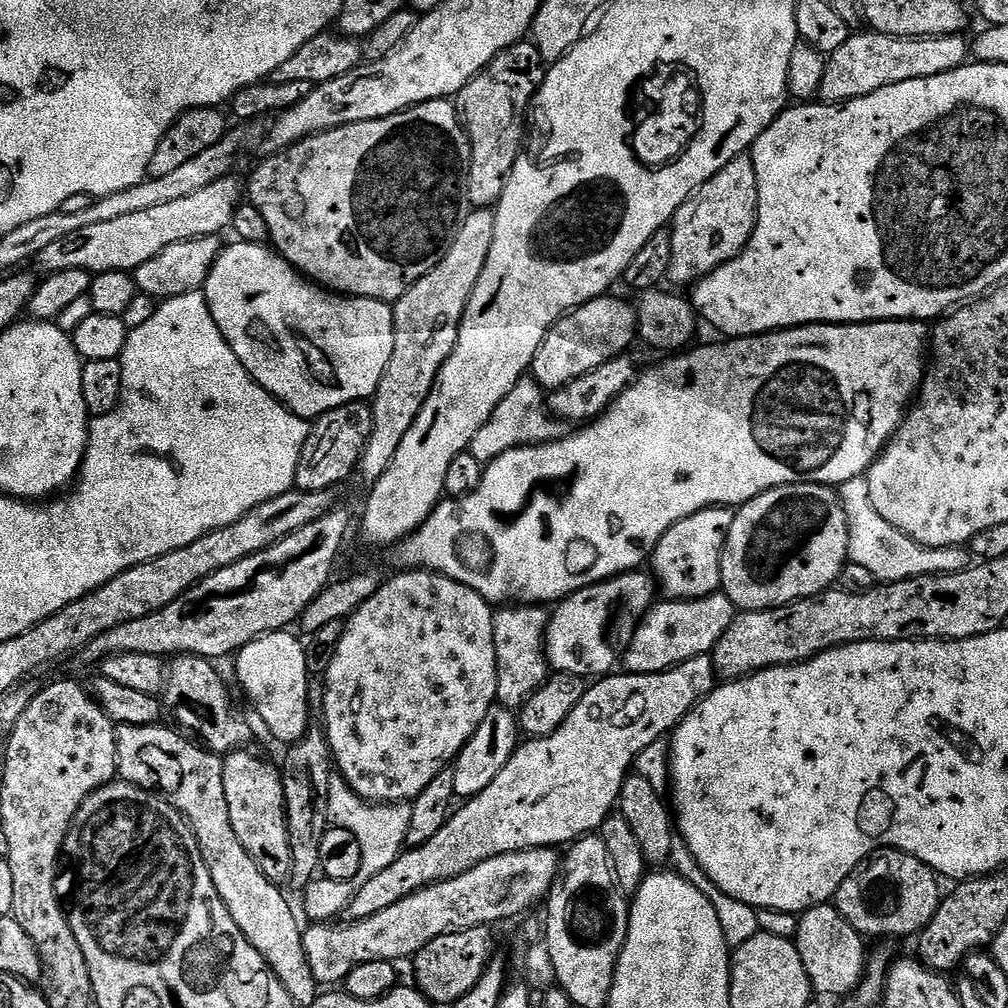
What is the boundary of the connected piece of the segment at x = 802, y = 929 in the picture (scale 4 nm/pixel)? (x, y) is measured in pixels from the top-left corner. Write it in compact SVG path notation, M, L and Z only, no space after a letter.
M831 903L819 904L813 908L808 908L798 916L798 930L794 937L794 943L798 954L802 954L802 966L806 966L806 974L812 983L813 993L820 996L848 996L855 993L856 988L864 979L866 971L866 952L864 956L865 937L861 936L846 918Z

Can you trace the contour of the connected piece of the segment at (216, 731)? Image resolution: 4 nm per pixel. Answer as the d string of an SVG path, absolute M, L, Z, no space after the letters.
M205 656L175 657L166 668L162 700L167 707L168 704L172 707L181 729L189 728L193 732L191 735L209 752L227 754L243 749L247 745L244 743L251 738L252 728L232 709L228 688L216 667L217 665L207 660Z

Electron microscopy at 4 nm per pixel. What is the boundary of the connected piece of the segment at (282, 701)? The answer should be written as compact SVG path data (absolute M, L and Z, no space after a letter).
M281 630L278 632L267 632L254 642L250 642L239 652L235 653L236 660L236 680L240 683L242 691L248 695L248 700L252 703L254 711L260 715L262 723L268 727L268 732L283 746L291 746L299 742L305 734L310 731L308 724L308 685L310 683L310 673L306 666L305 641L299 635L291 636L291 631Z

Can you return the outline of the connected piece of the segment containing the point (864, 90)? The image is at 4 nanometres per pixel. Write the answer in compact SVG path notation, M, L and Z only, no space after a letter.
M864 30L861 36L849 35L846 46L838 46L838 50L834 50L825 59L819 99L825 104L843 104L845 100L874 94L874 90L882 90L898 82L953 72L954 69L961 68L970 56L970 44L967 39L964 41L964 38L960 34L954 36L887 36L871 30Z

